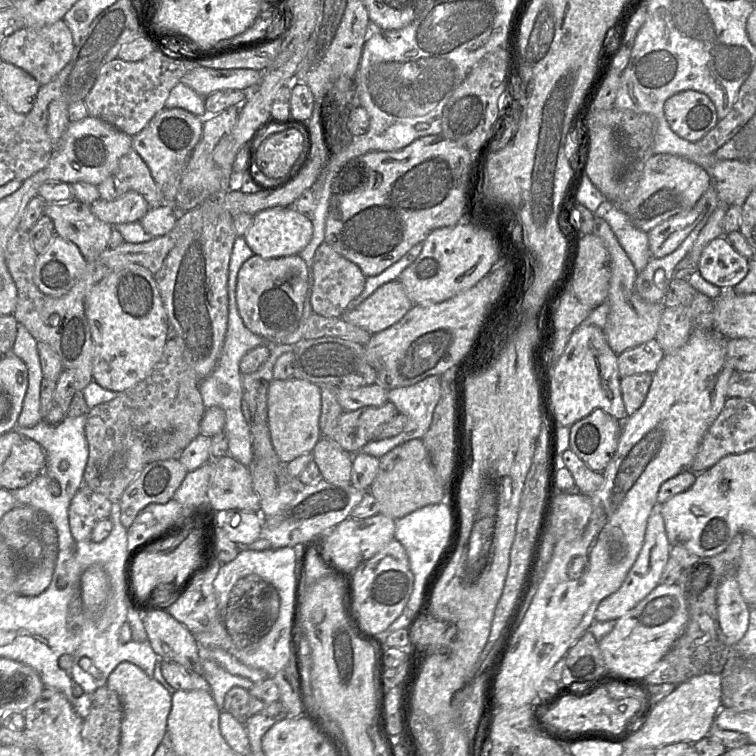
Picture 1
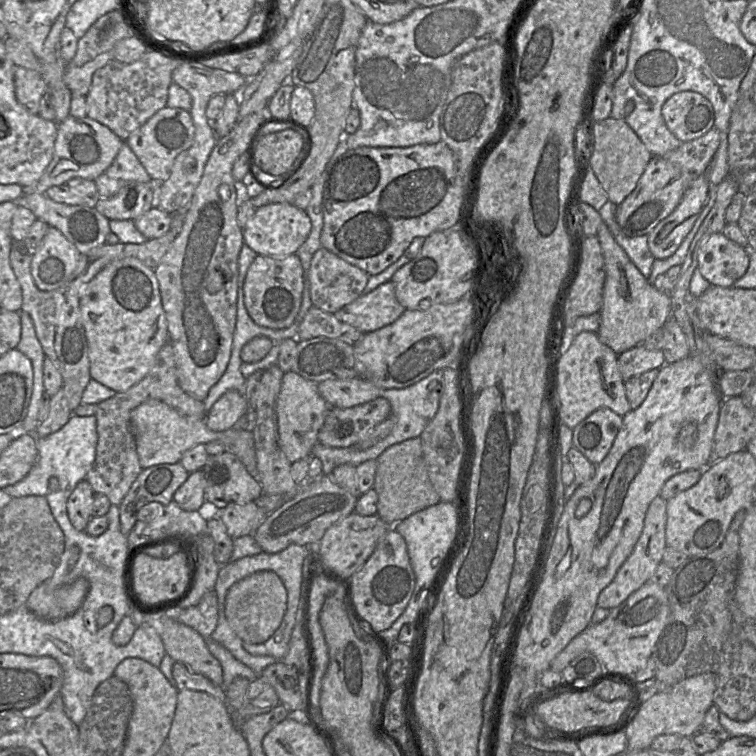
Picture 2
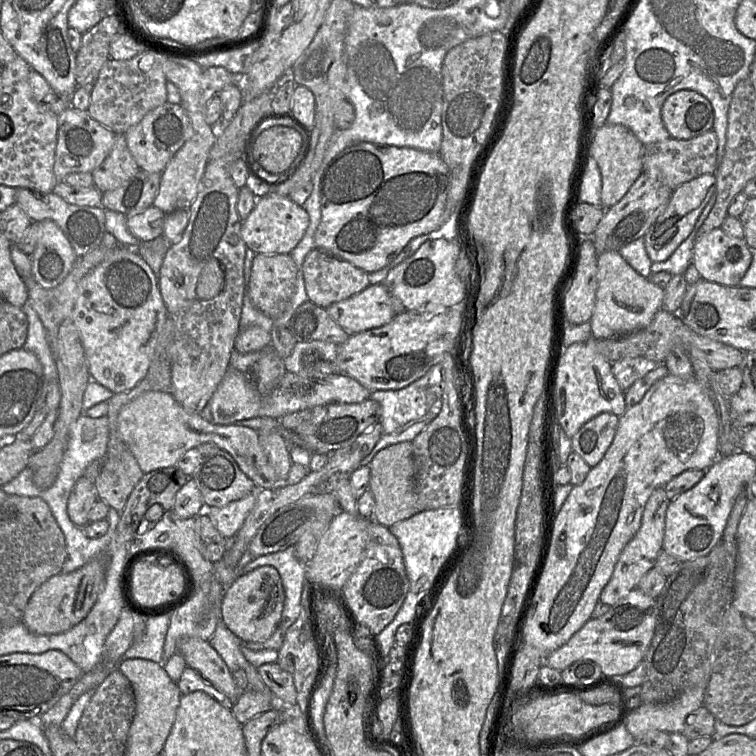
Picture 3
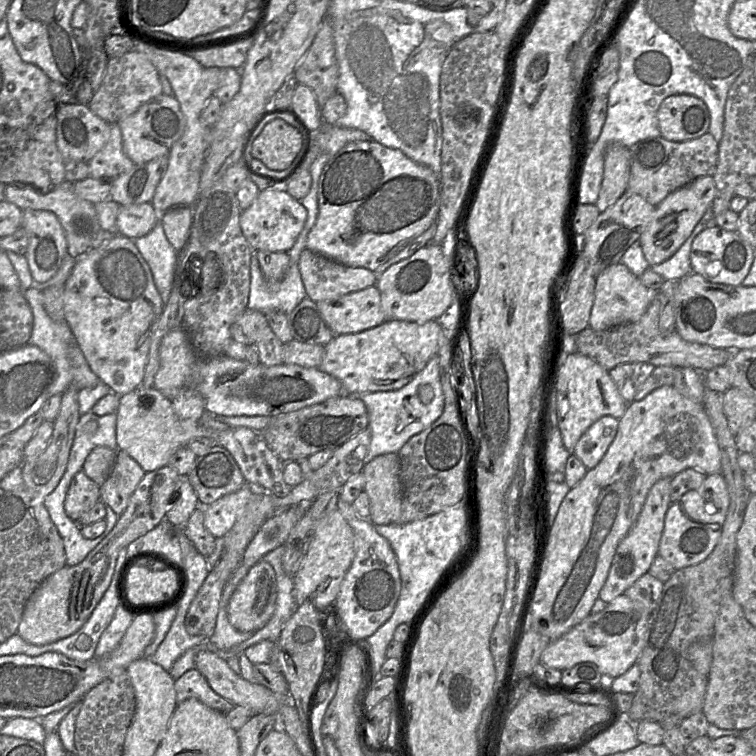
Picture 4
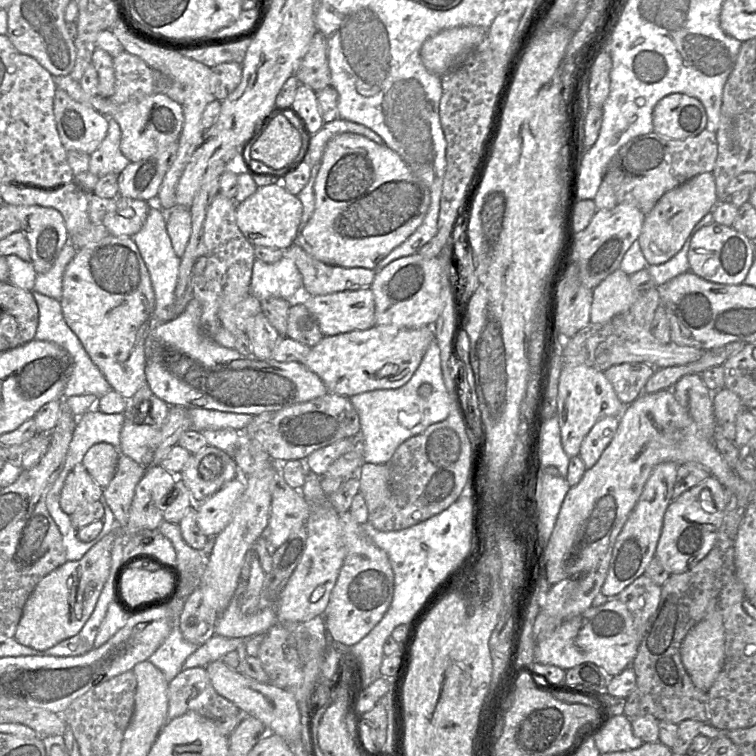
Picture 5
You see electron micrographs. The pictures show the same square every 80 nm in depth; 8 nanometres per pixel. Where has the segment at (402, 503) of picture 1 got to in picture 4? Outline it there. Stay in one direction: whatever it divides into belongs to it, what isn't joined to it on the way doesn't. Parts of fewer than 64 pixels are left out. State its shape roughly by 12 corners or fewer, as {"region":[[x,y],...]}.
{"region":[[398,453],[362,469],[369,520],[388,525],[403,502]]}

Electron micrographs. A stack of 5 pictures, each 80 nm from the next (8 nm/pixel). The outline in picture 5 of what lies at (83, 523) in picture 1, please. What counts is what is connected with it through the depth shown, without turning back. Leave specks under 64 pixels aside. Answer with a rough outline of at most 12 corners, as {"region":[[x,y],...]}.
{"region":[[80,463],[66,477],[60,507],[70,516],[103,489]]}

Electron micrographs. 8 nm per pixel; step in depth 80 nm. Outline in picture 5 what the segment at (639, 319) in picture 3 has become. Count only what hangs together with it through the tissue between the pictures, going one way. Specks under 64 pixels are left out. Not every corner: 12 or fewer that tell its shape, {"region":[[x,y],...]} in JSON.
{"region":[[619,268],[594,288],[591,323],[628,311],[640,291]]}

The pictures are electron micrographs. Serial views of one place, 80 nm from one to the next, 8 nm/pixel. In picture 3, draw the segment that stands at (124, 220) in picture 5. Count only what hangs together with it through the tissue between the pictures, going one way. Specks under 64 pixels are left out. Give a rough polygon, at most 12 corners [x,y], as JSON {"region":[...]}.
{"region":[[152,205],[127,216],[141,242],[163,235],[166,214]]}

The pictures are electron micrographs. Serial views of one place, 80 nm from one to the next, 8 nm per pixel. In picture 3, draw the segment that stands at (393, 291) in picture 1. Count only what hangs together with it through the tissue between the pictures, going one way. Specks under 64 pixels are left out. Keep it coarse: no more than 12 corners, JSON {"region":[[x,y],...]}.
{"region":[[384,284],[326,311],[350,335],[397,315]]}

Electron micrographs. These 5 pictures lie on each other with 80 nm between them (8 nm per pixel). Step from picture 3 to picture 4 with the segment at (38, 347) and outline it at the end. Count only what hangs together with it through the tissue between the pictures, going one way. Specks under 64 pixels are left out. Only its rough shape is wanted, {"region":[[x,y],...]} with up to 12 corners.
{"region":[[39,287],[23,293],[33,313],[29,344],[55,365],[50,395],[93,388],[91,370],[66,321],[52,320]]}

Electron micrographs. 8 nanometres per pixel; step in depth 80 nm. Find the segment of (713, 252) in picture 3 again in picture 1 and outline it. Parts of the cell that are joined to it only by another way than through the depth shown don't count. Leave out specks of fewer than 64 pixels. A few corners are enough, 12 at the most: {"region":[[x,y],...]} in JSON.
{"region":[[726,235],[704,247],[697,269],[725,290],[741,282],[750,260]]}

